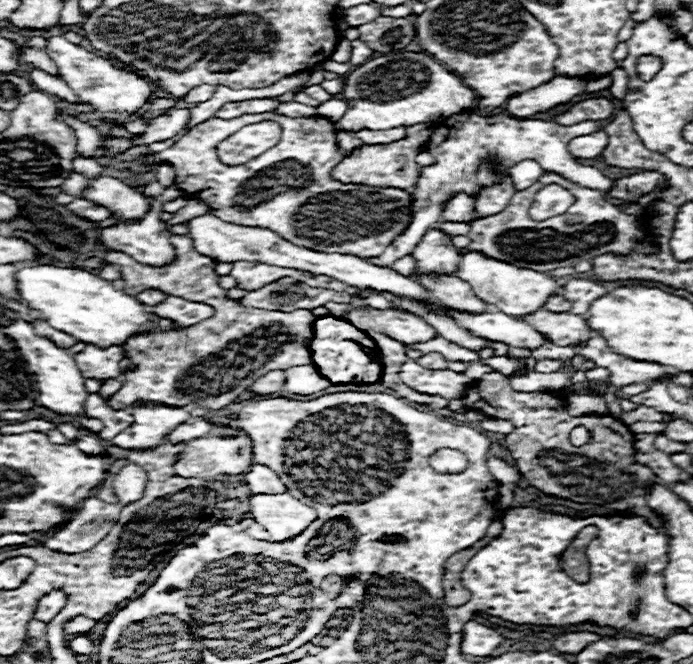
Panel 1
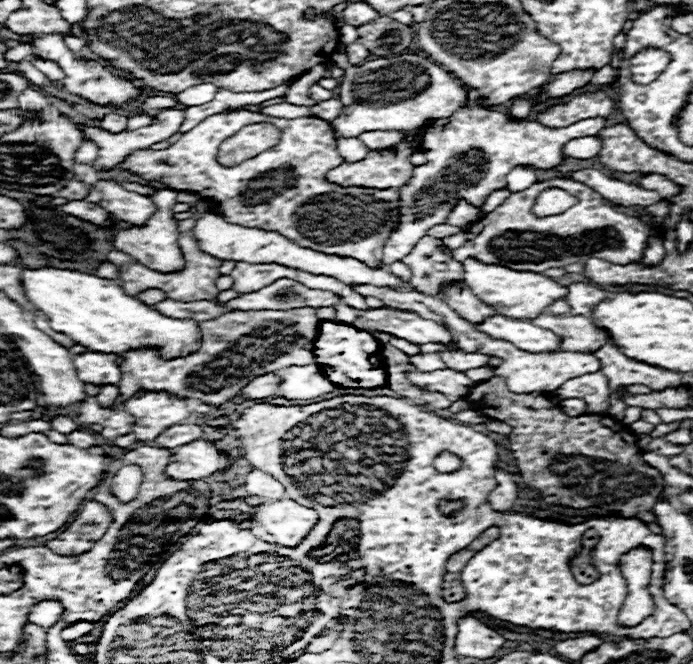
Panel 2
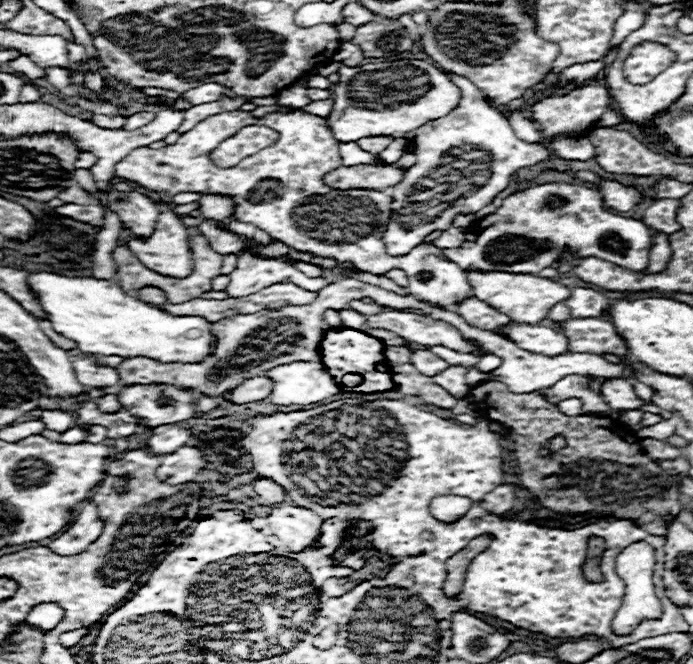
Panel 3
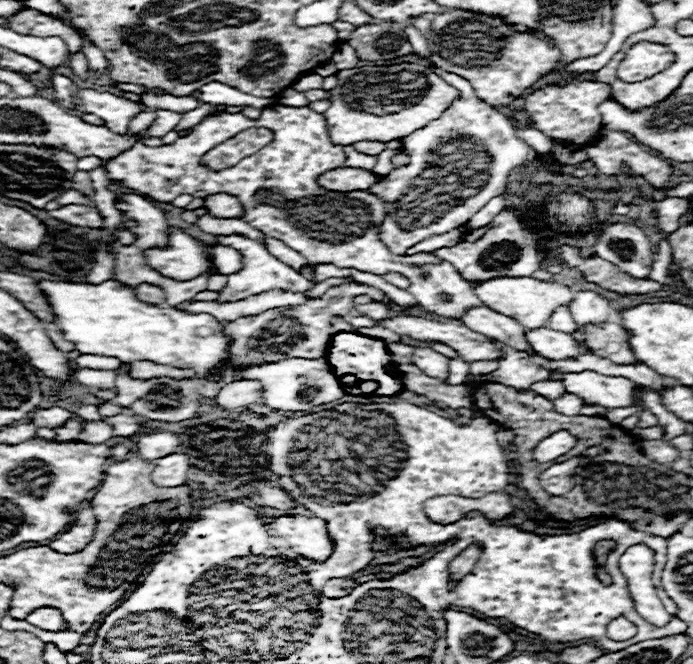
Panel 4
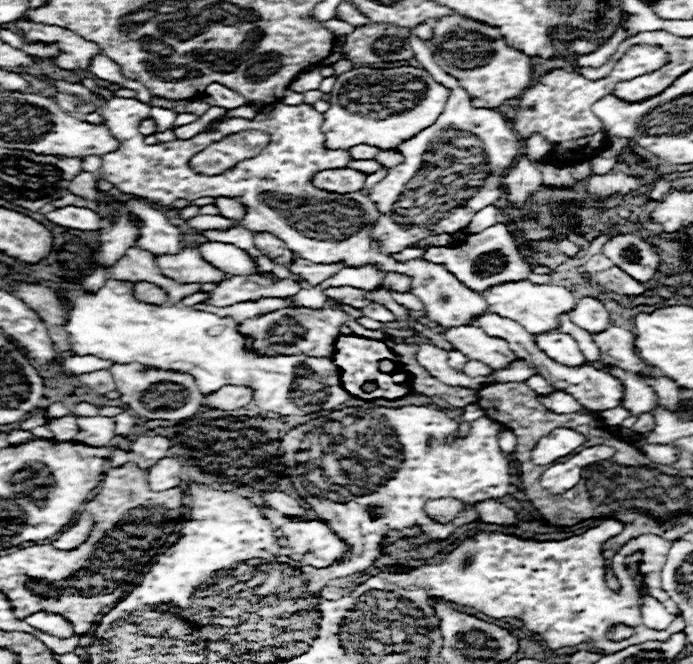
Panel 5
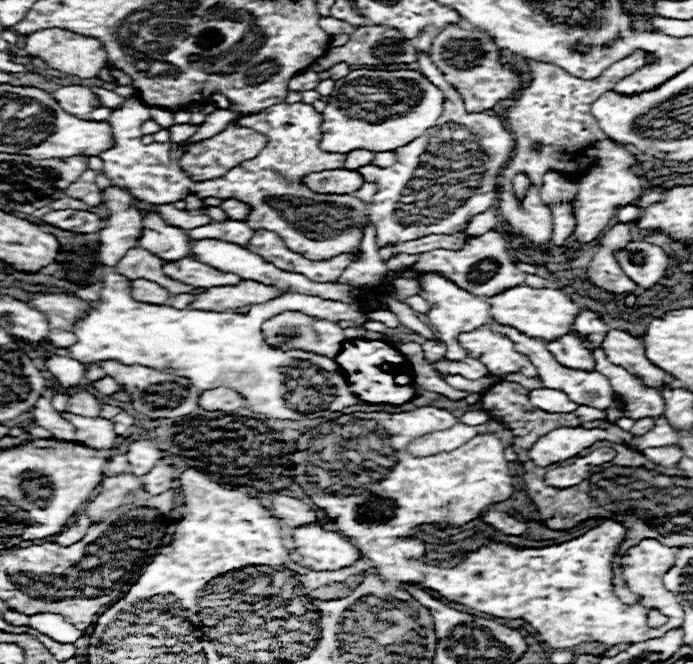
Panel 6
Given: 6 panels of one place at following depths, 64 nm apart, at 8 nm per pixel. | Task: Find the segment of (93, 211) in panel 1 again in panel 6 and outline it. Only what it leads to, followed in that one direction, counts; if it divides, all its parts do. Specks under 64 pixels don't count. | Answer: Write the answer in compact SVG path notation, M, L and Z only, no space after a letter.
M52 210L44 214L42 220L60 230L70 230L78 234L98 232L106 226L106 220L100 220L94 212L88 210Z

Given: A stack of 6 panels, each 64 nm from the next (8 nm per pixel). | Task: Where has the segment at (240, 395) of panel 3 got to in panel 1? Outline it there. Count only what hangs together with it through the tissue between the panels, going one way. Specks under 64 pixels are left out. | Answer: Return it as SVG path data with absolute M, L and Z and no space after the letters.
M272 370L272 372L268 372L266 376L262 376L260 380L256 380L256 384L252 384L250 390L258 392L258 394L270 394L270 392L282 390L284 382L286 382L284 370Z

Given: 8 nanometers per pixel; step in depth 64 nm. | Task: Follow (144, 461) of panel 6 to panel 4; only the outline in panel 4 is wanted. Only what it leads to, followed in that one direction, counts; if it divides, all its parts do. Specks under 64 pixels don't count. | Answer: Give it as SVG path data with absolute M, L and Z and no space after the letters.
M158 432L158 434L146 434L138 440L138 452L146 460L156 460L162 456L168 456L176 452L180 446L180 438L172 432Z

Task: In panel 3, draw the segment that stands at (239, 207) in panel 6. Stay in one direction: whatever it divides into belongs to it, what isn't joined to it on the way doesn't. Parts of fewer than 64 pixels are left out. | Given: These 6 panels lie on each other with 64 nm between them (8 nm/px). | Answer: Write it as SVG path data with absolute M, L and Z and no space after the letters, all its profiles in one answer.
M202 196L200 200L200 212L206 218L216 218L216 220L226 220L232 216L232 198L226 196Z

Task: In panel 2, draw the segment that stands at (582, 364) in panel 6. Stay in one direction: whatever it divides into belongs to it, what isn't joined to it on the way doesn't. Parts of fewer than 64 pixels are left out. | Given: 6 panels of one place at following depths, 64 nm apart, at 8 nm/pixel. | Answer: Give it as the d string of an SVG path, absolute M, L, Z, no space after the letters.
M496 314L476 324L476 330L488 336L496 336L496 340L508 340L516 348L526 350L530 354L560 350L558 336L554 336L550 330L530 324L528 320L514 320L514 318Z

